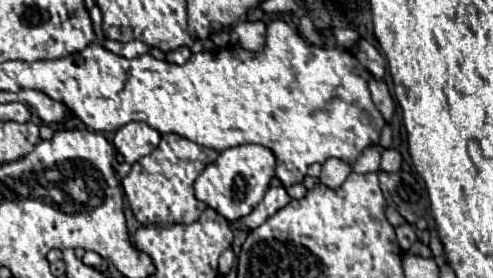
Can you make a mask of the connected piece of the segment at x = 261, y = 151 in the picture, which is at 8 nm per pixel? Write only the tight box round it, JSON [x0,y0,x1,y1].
[195,145,275,221]

